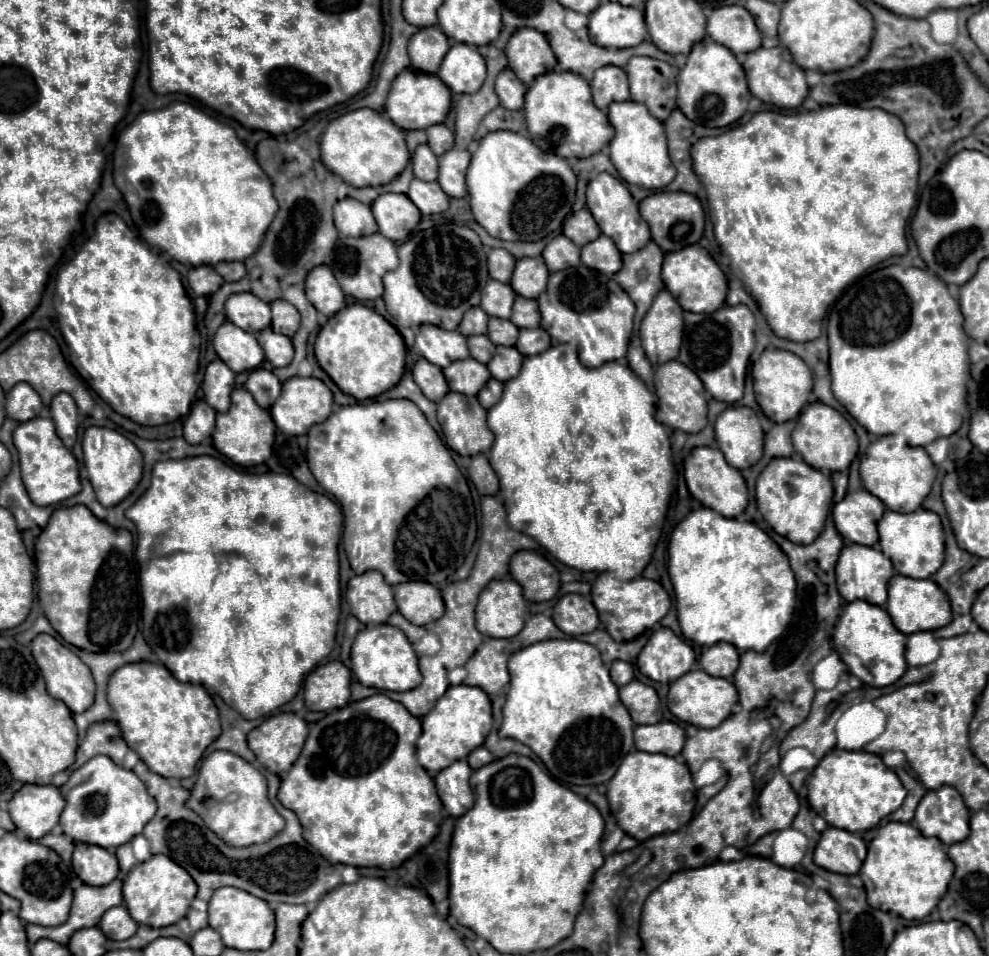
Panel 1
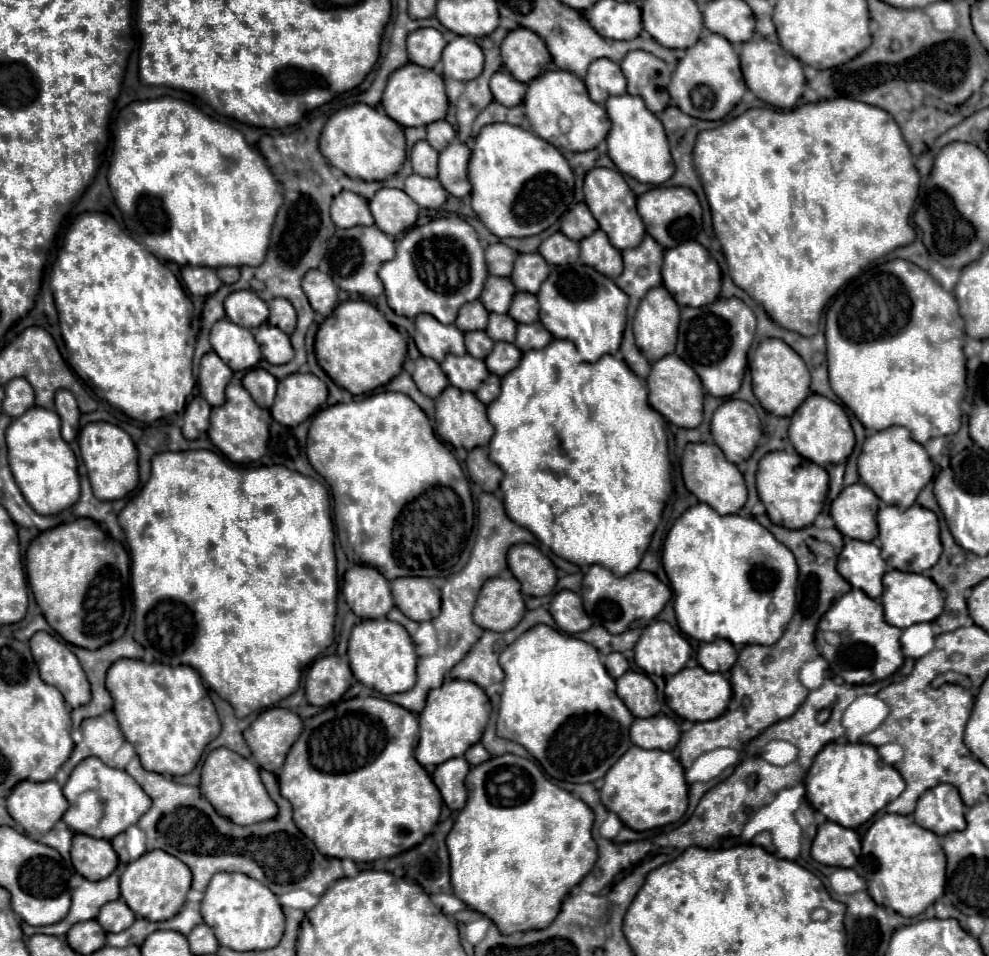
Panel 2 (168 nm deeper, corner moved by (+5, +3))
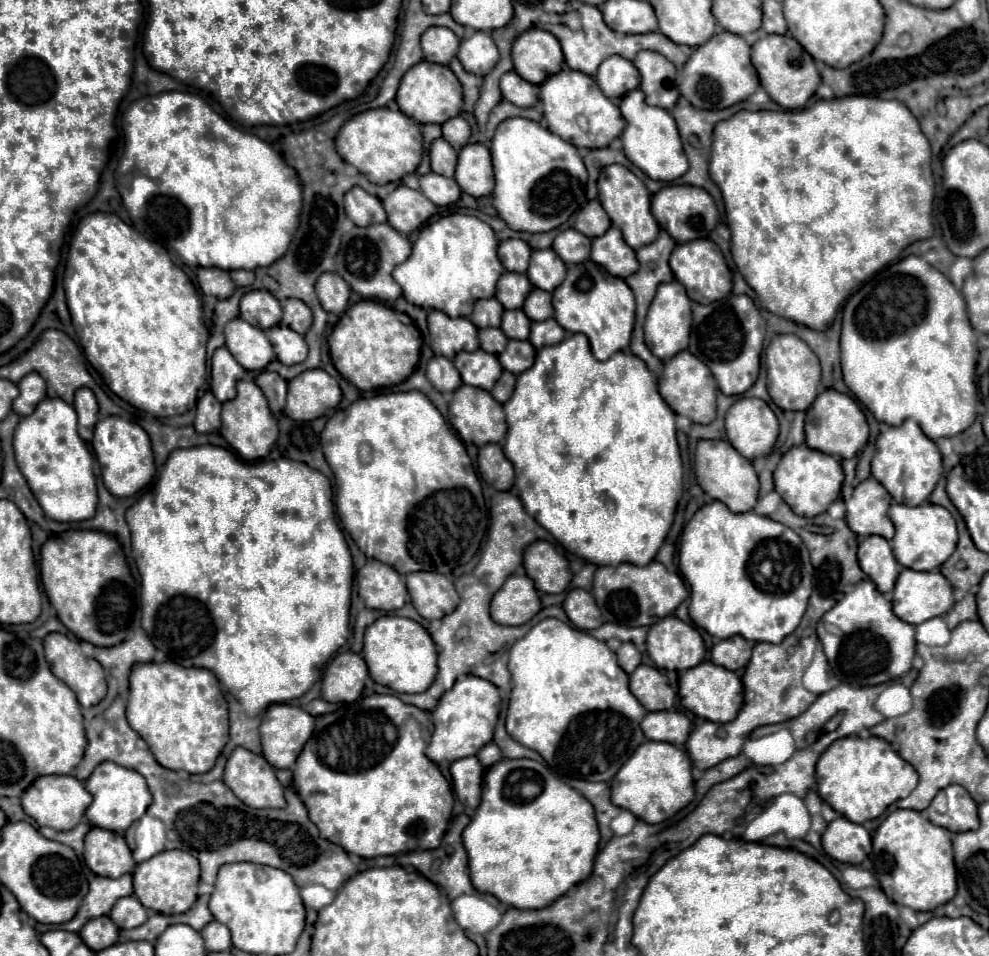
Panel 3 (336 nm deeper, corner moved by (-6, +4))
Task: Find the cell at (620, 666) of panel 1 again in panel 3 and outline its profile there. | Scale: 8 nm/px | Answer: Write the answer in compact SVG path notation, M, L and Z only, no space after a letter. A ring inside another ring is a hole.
M631 642L621 644L621 648L619 648L615 654L617 654L619 666L621 666L627 674L631 674L631 672L641 664L641 654L637 652L637 648L635 648Z

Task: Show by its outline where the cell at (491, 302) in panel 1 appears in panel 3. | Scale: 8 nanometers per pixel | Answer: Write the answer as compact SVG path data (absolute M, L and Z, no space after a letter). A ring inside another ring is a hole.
M505 272L497 282L495 298L503 304L503 308L523 308L525 296L531 292L531 284L525 274Z

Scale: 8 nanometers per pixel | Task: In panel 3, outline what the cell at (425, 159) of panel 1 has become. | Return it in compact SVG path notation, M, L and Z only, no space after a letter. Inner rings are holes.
M437 138L429 148L429 162L435 174L453 176L457 166L457 150L443 138Z

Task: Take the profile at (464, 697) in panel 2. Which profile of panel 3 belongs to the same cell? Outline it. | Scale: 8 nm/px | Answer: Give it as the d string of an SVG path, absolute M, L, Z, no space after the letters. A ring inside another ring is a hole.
M465 676L463 680L457 680L455 686L441 696L437 708L431 712L435 730L431 744L427 746L427 756L435 764L475 756L493 738L493 728L499 718L499 702L499 690L489 680L477 676Z

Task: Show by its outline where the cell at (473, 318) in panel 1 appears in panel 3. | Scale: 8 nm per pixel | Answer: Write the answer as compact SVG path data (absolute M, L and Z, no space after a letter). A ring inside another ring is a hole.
M495 298L489 300L477 300L473 314L469 316L469 320L477 326L477 328L489 328L489 326L499 326L501 324L501 316L503 316L501 304Z

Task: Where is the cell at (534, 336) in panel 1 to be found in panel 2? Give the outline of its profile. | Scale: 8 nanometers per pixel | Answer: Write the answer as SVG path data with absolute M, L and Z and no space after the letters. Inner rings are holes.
M530 323L530 325L518 325L518 335L514 345L520 351L530 351L530 349L542 349L552 341L550 331L540 323Z

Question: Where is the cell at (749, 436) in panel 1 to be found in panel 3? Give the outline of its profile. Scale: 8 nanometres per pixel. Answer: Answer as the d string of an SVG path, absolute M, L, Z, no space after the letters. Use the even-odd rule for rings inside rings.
M741 398L727 410L725 430L733 448L747 460L755 460L769 454L773 448L779 434L779 422L763 400Z

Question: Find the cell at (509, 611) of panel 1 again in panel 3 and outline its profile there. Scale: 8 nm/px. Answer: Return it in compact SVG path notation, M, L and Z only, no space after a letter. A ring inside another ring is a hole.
M509 576L491 602L491 618L503 626L525 624L539 610L539 594L529 576Z

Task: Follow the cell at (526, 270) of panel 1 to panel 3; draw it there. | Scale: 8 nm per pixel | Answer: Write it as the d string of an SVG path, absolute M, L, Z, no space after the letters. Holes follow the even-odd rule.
M551 248L533 250L527 278L535 288L553 292L557 284L561 284L561 280L565 278L565 264Z

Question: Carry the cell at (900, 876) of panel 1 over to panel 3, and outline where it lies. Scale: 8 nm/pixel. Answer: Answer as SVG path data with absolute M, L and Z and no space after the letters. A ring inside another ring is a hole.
M917 810L891 812L877 828L873 852L861 866L879 880L889 900L913 910L933 910L947 904L957 892L951 832L929 824L927 816Z

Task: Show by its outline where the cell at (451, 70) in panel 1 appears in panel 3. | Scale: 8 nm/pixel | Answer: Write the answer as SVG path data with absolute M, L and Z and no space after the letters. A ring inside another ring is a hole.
M475 32L471 38L461 42L457 58L467 72L485 76L499 62L499 52L489 32Z

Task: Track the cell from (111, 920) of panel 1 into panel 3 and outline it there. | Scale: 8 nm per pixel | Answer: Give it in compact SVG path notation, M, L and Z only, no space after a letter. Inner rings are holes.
M125 896L117 900L117 904L111 908L109 918L119 926L119 928L137 928L147 920L147 910L141 906L141 902L135 896Z

